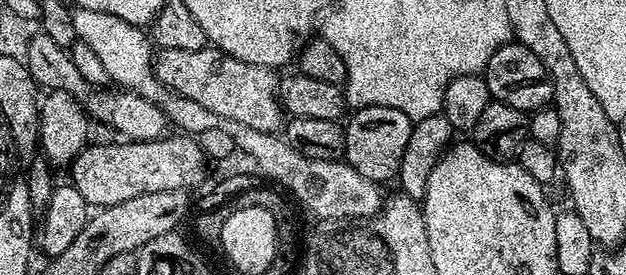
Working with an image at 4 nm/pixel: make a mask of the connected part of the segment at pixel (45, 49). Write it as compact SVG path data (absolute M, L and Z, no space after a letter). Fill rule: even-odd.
M36 33L27 43L27 55L25 62L29 73L40 88L47 91L64 91L69 93L81 106L92 120L100 119L108 123L115 130L120 131L122 138L127 141L146 141L158 139L169 127L166 113L151 100L141 97L136 91L124 89L110 89L111 91L99 91L92 83L73 65L69 57L65 57L64 48L57 45L49 36Z

